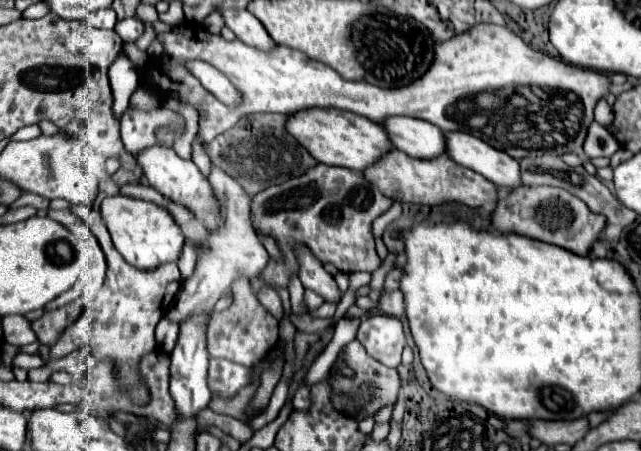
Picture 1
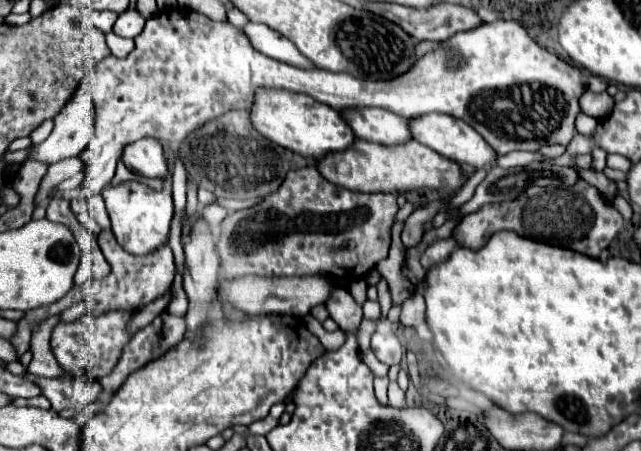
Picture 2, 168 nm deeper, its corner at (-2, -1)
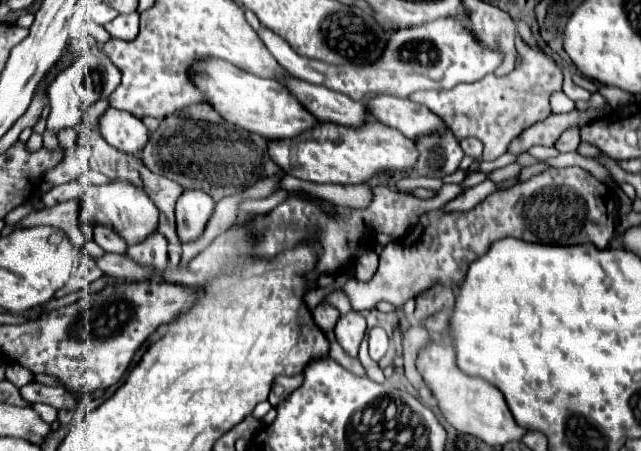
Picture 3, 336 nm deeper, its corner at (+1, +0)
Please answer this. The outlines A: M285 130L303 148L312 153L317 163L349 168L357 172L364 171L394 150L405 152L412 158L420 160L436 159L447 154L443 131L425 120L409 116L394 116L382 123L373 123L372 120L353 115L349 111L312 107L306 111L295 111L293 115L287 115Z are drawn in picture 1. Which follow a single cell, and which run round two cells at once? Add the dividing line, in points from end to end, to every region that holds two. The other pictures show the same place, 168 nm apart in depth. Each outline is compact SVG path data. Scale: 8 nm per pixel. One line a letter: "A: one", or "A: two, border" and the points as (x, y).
A: two, border (381, 123), (380, 125), (387, 132), (388, 139), (394, 149)

